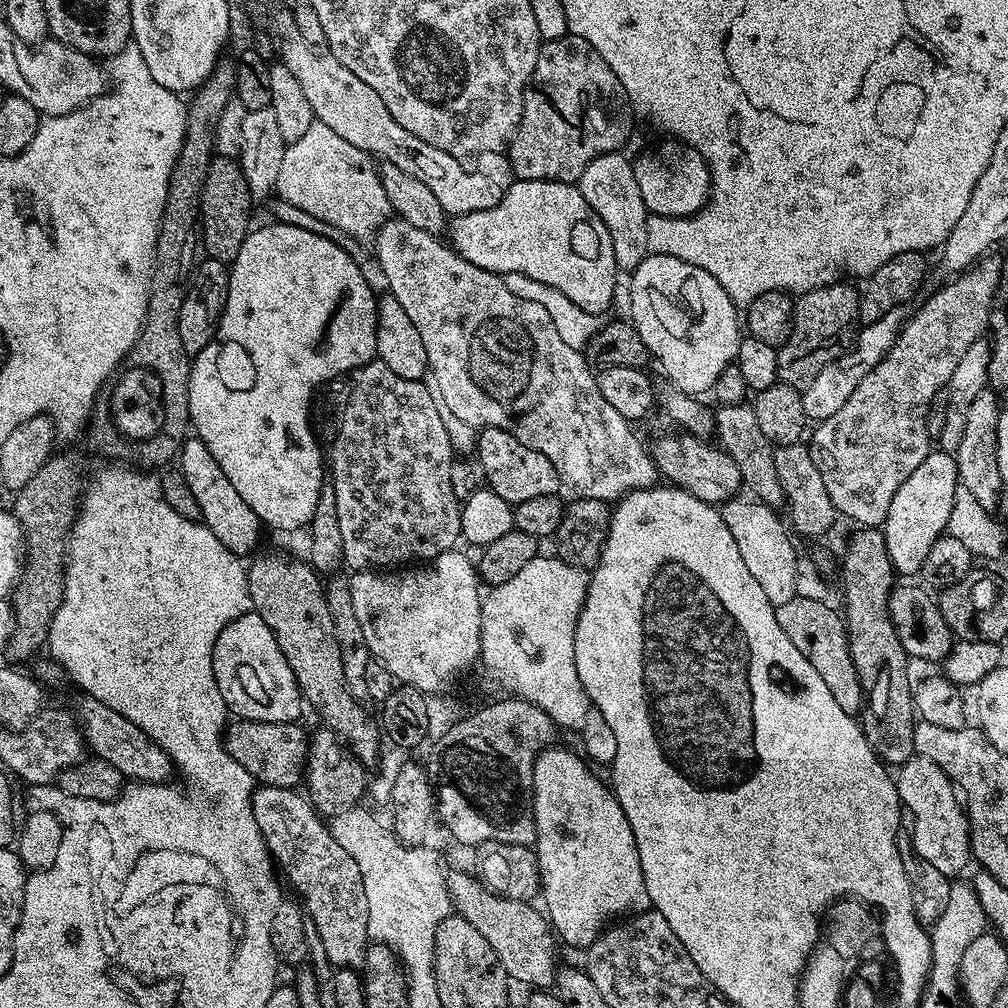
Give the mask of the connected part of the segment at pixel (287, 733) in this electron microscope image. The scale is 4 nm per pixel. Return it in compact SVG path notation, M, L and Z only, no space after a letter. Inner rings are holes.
M233 719L225 727L222 737L224 748L252 776L253 781L269 788L291 788L295 789L301 783L304 775L304 765L308 763L308 741L309 733L300 729L299 723L293 722L283 724L282 722L258 722L257 720Z

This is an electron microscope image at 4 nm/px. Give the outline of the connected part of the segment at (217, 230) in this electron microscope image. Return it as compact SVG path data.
M213 155L210 166L206 170L206 182L202 182L200 187L200 218L198 221L199 227L202 229L203 251L205 248L208 251L205 253L211 259L230 262L238 254L238 250L242 250L242 242L248 237L250 231L248 219L252 216L252 203L254 203L254 197L248 188L239 163L230 157Z

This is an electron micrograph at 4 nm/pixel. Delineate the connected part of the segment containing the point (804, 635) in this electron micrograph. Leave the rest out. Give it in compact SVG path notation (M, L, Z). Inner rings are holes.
M793 595L792 600L784 600L775 605L778 626L786 630L786 638L798 646L802 658L818 670L822 682L830 690L830 695L846 714L856 716L864 706L864 691L858 678L858 670L854 666L854 658L850 658L850 646L848 645L848 630L846 621L839 611L831 608L831 603L815 600L814 598L802 598Z

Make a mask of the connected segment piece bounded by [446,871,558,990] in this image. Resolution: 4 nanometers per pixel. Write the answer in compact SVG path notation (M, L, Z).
M471 871L454 872L447 875L447 890L451 896L455 915L466 918L494 950L496 963L506 970L509 981L520 984L536 984L537 989L553 987L558 971L556 964L557 937L554 935L548 917L535 903L526 900L511 900L494 894Z

